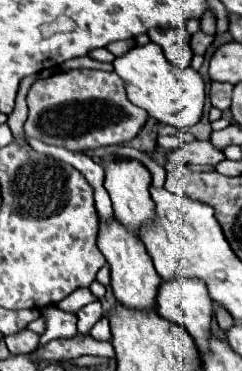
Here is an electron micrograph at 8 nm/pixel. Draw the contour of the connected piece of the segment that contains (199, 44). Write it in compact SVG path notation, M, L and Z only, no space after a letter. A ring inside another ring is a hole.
M202 30L196 32L196 34L192 36L192 52L194 52L194 54L204 54L206 48L212 44L212 40L214 40L214 36L204 34Z

